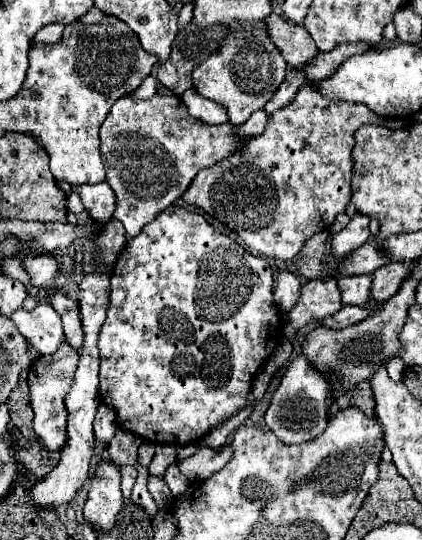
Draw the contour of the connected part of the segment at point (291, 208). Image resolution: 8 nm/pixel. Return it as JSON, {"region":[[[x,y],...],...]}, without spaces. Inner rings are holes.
{"region":[[[305,83],[291,105],[275,111],[269,117],[265,133],[251,137],[239,153],[215,163],[211,169],[203,169],[195,175],[189,189],[183,193],[185,203],[201,207],[205,213],[233,229],[243,243],[265,259],[293,259],[301,251],[303,243],[327,229],[335,215],[343,213],[351,201],[351,149],[353,135],[361,125],[387,123],[385,117],[375,115],[369,107],[331,99],[319,93],[317,83]]]}

